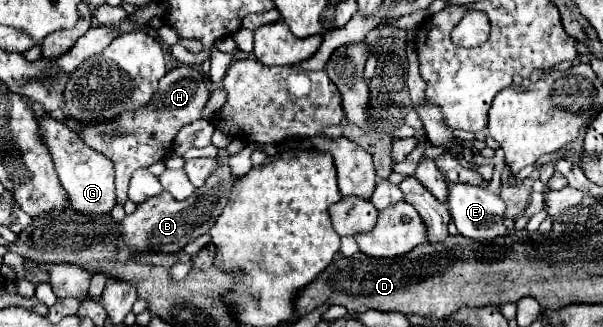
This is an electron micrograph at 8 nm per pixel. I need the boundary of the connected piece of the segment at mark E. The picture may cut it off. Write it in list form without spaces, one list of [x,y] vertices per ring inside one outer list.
[[[450,185],[448,207],[460,235],[482,243],[490,243],[498,235],[508,235],[504,225],[506,205],[484,187]]]

